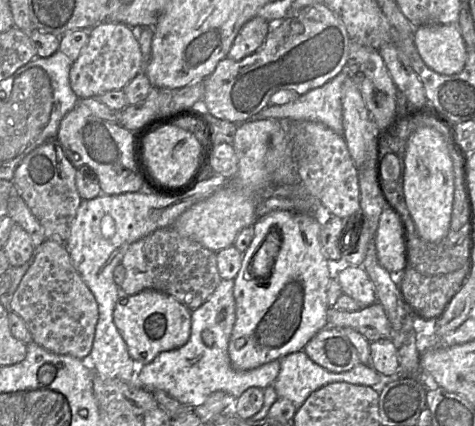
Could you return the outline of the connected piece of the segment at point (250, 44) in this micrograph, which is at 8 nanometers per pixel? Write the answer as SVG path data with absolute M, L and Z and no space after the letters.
M256 16L248 20L235 37L227 57L239 61L253 54L263 45L270 31L270 23L262 17Z

